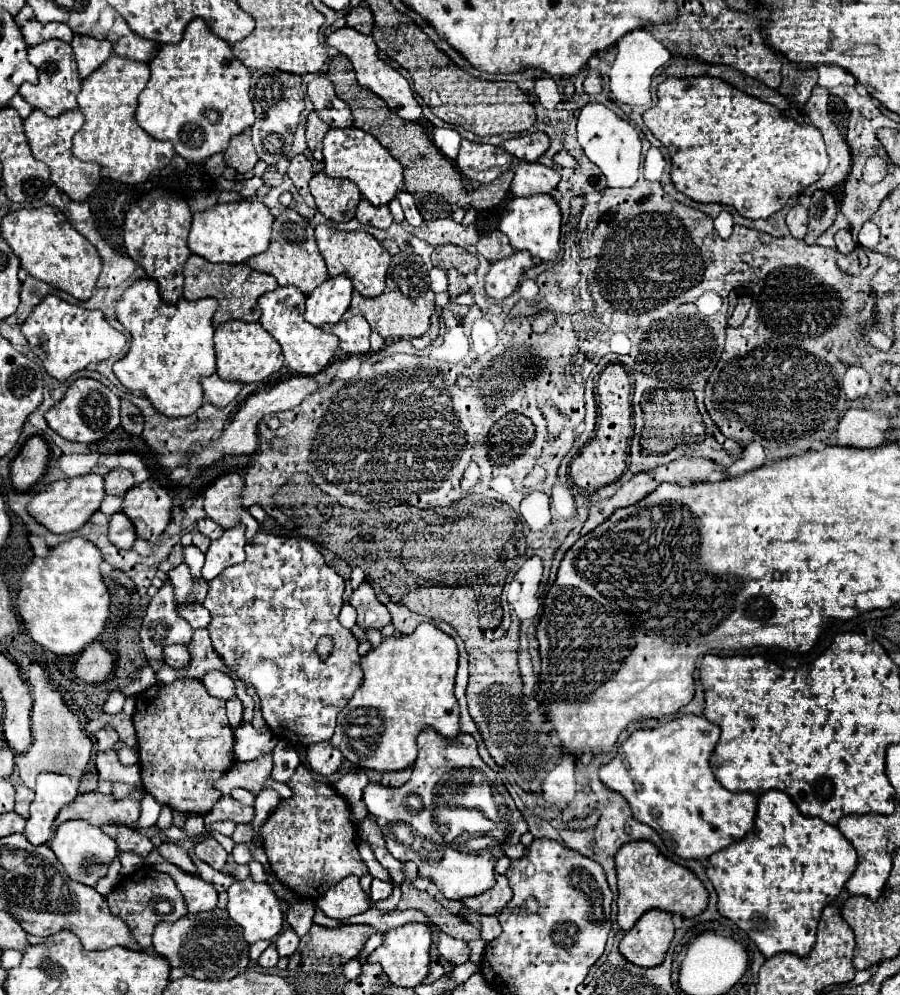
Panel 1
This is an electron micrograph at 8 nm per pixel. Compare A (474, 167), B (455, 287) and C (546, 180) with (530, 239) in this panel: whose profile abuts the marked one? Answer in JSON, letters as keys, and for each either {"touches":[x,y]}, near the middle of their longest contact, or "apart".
{"A":"apart","B":"apart","C":{"touches":[530,195]}}

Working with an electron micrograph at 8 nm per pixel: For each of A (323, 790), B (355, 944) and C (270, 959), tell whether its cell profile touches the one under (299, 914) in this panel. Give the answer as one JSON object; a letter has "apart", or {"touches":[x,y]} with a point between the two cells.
{"A":{"touches":[307,899]},"B":{"touches":[308,931]},"C":"apart"}

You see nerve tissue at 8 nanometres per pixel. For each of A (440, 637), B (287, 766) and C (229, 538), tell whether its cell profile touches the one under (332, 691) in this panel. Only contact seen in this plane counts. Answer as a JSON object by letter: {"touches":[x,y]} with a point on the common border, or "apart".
{"A":{"touches":[350,698]},"B":{"touches":[286,741]},"C":{"touches":[231,565]}}

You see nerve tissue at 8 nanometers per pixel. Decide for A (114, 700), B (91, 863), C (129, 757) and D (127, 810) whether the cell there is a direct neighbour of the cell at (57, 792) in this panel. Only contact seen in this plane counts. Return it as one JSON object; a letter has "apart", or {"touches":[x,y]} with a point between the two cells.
{"A":"apart","B":{"touches":[52,836]},"C":"apart","D":{"touches":[62,808]}}

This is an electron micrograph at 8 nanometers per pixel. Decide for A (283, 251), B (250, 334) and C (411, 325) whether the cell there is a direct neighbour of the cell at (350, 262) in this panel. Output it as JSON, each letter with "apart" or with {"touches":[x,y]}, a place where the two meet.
{"A":{"touches":[321,253]},"B":"apart","C":{"touches":[384,288]}}

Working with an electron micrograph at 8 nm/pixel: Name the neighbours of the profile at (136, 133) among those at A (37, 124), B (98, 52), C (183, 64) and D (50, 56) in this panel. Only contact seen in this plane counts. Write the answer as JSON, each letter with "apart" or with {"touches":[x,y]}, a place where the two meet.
{"A":{"touches":[72,140]},"B":{"touches":[98,68]},"C":{"touches":[138,122]},"D":{"touches":[78,93]}}

